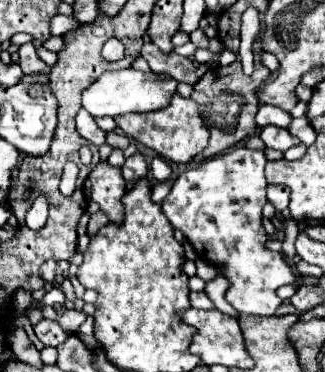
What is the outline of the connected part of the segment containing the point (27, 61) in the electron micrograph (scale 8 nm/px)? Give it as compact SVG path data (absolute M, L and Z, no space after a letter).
M23 44L19 46L19 64L23 74L33 74L33 72L49 72L51 68L37 56L33 44Z

